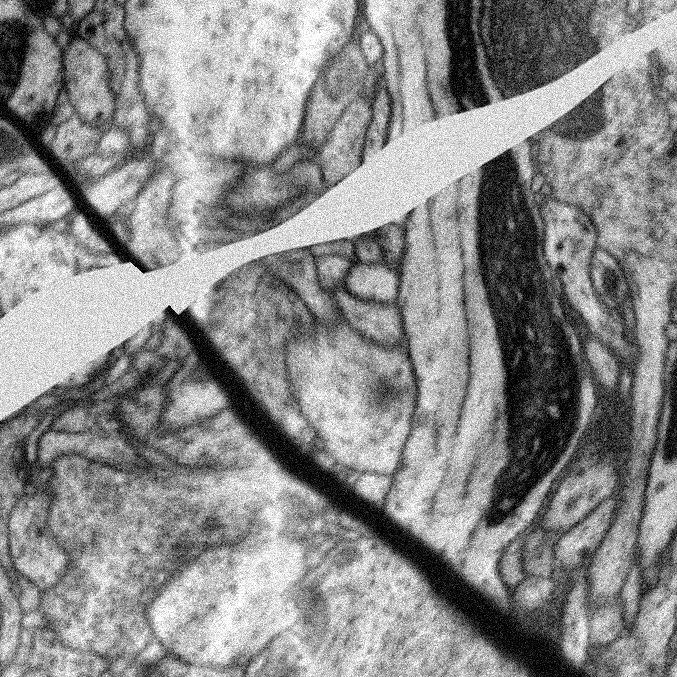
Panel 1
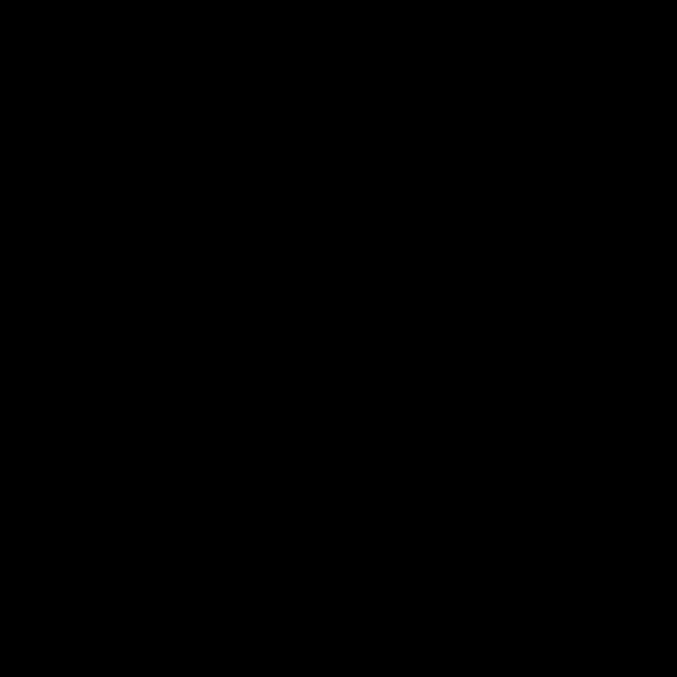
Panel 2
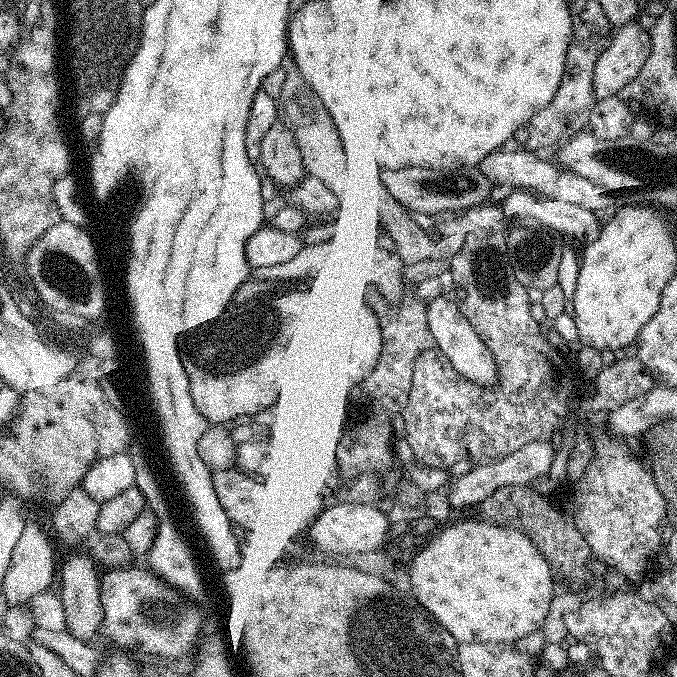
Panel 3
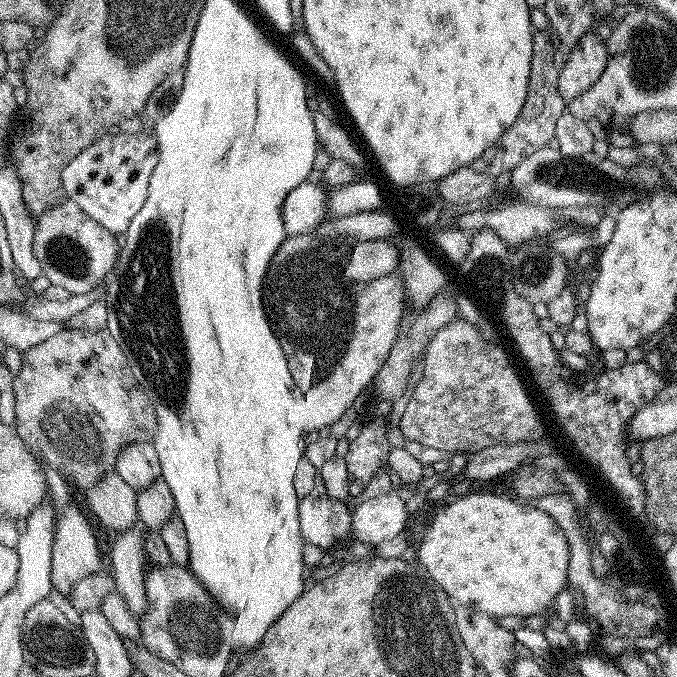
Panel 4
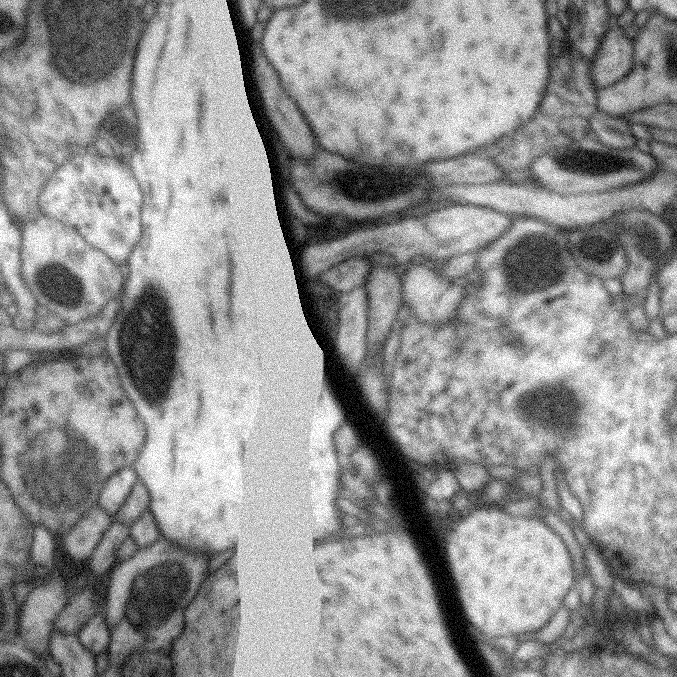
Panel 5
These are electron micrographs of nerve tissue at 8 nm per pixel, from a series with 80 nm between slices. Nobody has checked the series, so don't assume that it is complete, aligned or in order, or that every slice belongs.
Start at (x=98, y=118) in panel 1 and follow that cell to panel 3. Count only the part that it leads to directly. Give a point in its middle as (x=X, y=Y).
(x=621, y=63)

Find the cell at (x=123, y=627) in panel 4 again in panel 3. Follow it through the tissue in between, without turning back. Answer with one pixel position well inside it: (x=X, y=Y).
(x=48, y=615)

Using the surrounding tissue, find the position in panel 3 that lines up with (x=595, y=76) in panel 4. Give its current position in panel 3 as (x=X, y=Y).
(x=645, y=62)

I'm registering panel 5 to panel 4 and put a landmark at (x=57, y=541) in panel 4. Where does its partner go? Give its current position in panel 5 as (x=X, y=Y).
(x=32, y=583)

